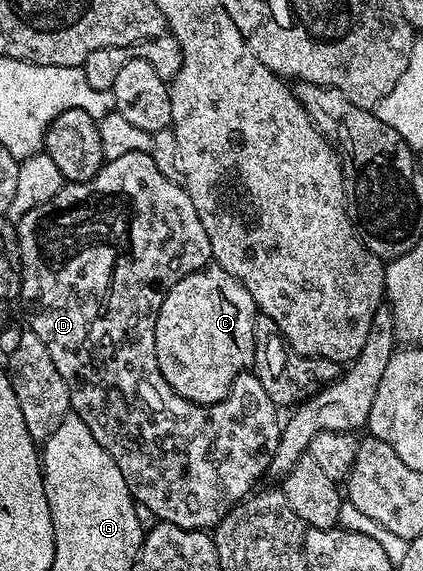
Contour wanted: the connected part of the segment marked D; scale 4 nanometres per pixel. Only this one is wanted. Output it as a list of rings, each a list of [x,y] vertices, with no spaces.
[[[151,151],[124,152],[121,156],[109,159],[94,174],[94,178],[83,182],[68,182],[50,202],[42,202],[42,206],[34,206],[26,215],[19,217],[20,233],[20,269],[24,272],[24,280],[20,284],[19,299],[24,300],[24,308],[28,311],[30,331],[42,338],[50,350],[58,372],[68,383],[68,393],[72,399],[71,411],[80,417],[86,426],[90,426],[90,434],[98,438],[98,442],[114,458],[118,470],[122,470],[122,478],[126,478],[126,486],[132,491],[132,499],[141,509],[149,508],[156,515],[157,521],[183,528],[212,530],[219,524],[222,517],[241,500],[245,499],[257,487],[260,479],[265,479],[270,462],[280,445],[280,429],[282,416],[278,406],[266,394],[260,379],[255,374],[241,374],[232,383],[232,389],[217,404],[197,404],[180,395],[176,389],[166,382],[158,366],[156,353],[156,319],[162,306],[164,296],[176,285],[183,276],[189,276],[199,268],[209,267],[212,260],[210,238],[206,238],[206,229],[202,227],[202,218],[198,218],[198,210],[194,210],[194,202],[188,197],[187,188],[175,180],[168,180],[162,170],[154,162]]]

